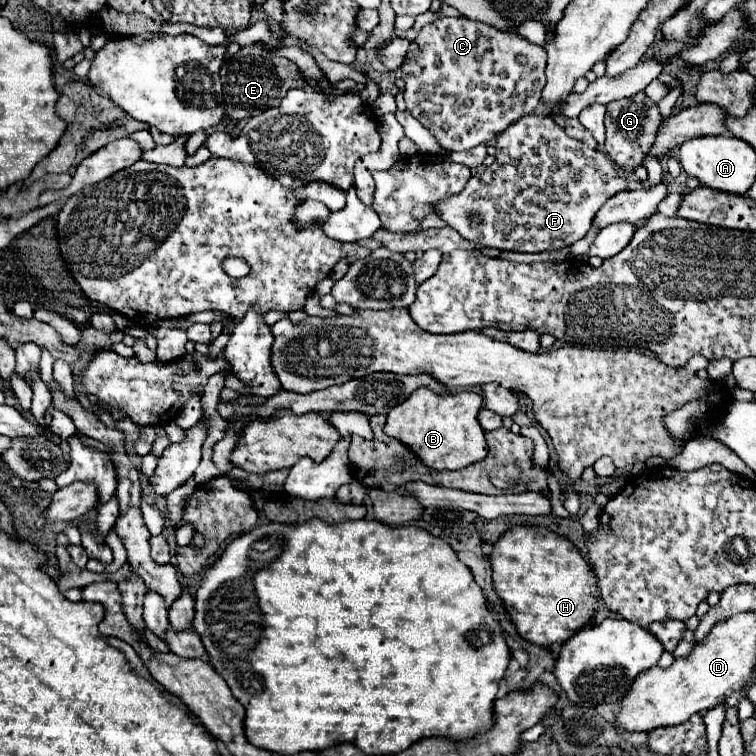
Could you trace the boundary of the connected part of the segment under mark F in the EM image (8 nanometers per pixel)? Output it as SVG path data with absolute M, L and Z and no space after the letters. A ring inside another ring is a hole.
M528 115L510 125L496 137L496 161L484 171L470 177L468 185L456 197L440 205L440 217L464 239L494 247L500 251L542 253L564 249L580 241L592 227L592 219L606 199L626 189L626 179L616 173L616 165L600 151L590 149L564 133L552 117Z

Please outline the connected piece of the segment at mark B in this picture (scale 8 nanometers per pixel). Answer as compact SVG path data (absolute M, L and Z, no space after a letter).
M420 387L404 403L390 409L384 431L406 443L432 469L462 469L488 455L484 429L478 421L480 409L482 397L474 391L440 395L428 387Z

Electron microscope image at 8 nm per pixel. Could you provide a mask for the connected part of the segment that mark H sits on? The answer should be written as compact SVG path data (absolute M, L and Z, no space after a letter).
M512 527L494 543L490 563L496 593L526 641L550 647L590 625L600 593L588 561L566 537L546 527Z

